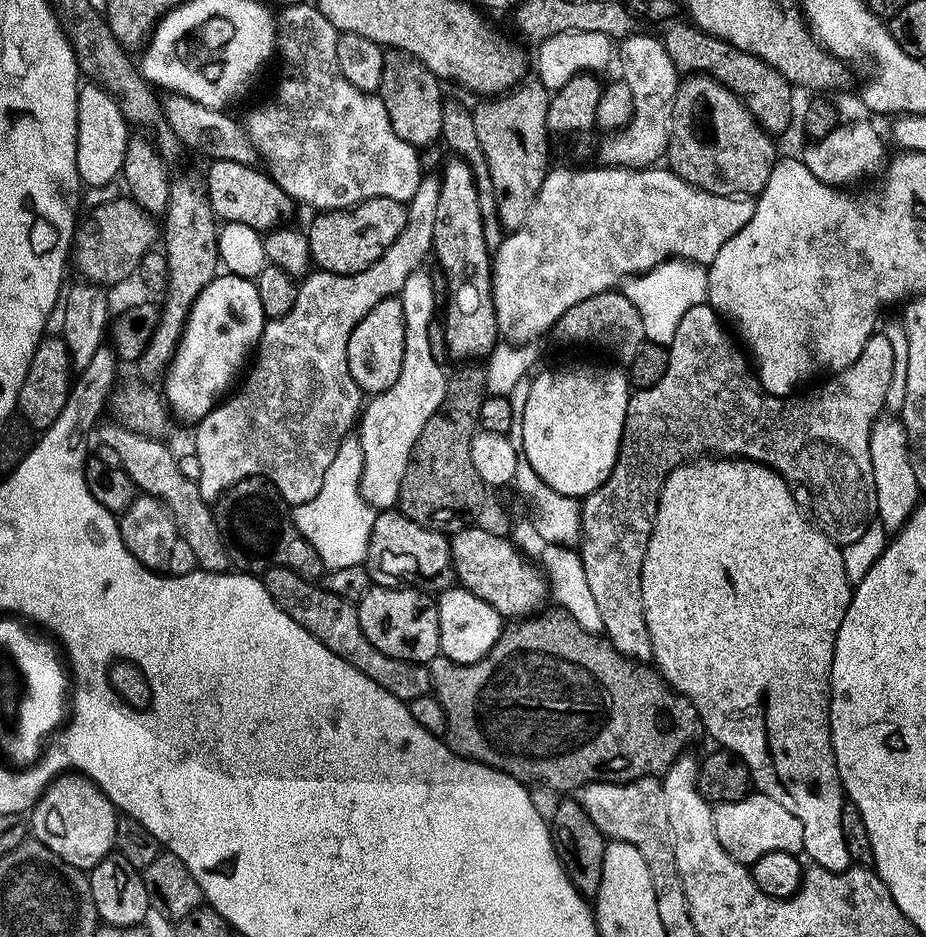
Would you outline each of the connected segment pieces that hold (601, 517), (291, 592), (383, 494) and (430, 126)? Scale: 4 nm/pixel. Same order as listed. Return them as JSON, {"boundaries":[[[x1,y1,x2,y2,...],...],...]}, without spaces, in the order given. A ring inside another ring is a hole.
{"boundaries":[[[707,302,698,306,690,306,690,310,686,310,686,314,682,314,682,322,678,322,678,330,674,330,674,338,668,348,666,374,662,374,662,378,654,386,633,391,629,395,628,405,626,406,626,418,622,426,620,449,616,455,614,466,610,470,606,482,602,482,602,486,598,486,598,490,594,490,588,496,583,497,580,505,581,528,578,553,582,566,585,567,587,585,590,586,590,593,594,594,595,605,598,606,599,613,602,614,603,635,629,660,639,660,641,662,652,660,652,643,650,642,650,634,646,630,646,614,642,610,642,562,646,558,646,546,650,542,650,534,654,530,654,518,658,510,662,486,666,482,668,475,678,465,686,464,689,460,703,457,705,454,719,454,724,458,757,460,758,463,779,472,785,480,789,482,797,480,812,495,813,513,811,512,811,515,814,517,815,523,835,544,841,546,858,542,858,538,862,538,862,534,866,534,866,530,877,519,878,494,874,490,874,470,870,466,870,430,872,429,872,423,885,411,884,403,888,400,888,391,892,388,892,379,895,376,897,379,898,376,898,365,894,362,894,346,890,346,890,338,886,338,882,334,876,334,876,336,869,335,865,339,864,347,860,349,856,360,849,368,844,368,831,378,825,379,828,381,821,388,814,389,813,392,801,391,799,394,793,394,785,398,764,391,763,386,760,384,760,377,756,375,749,357,745,355,741,345,735,339,732,341,728,337,724,324,725,321,722,317]],[[269,568,263,573,262,579,270,598,274,598,274,602,282,611,290,614,290,618,294,618,294,622,298,622,311,636,318,638,318,642,338,654,338,658,350,662,359,672,366,674,366,678,378,682,378,686,405,702,431,693,432,679,425,665,390,658,372,645,366,634,362,634,355,603,344,600,336,593,328,592,319,583,304,580,294,574,294,570]],[[412,272,398,297,404,311,404,357,398,382,394,382,390,390,375,393,369,399,372,401,363,405,358,422,358,439,364,459,360,493,364,500,380,510,391,509,399,501,402,478,406,474,412,448,418,442,418,434,422,434,422,426,430,422,430,414,438,410,444,397,446,372,443,372,442,364,434,360,430,348,430,326,438,312,436,288,426,272]],[[395,50,385,51,384,65,382,66,382,82,378,89,381,102,386,106,386,114,390,118,394,132,398,138,410,142,417,148,423,148,441,135,442,108,445,102,445,95,440,94,441,81,429,70,421,60,416,59,410,52,398,52]]]}

